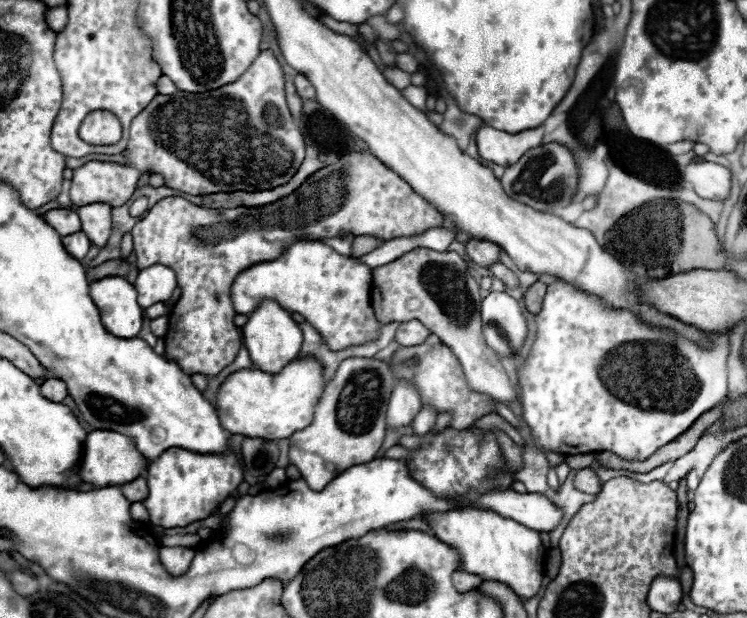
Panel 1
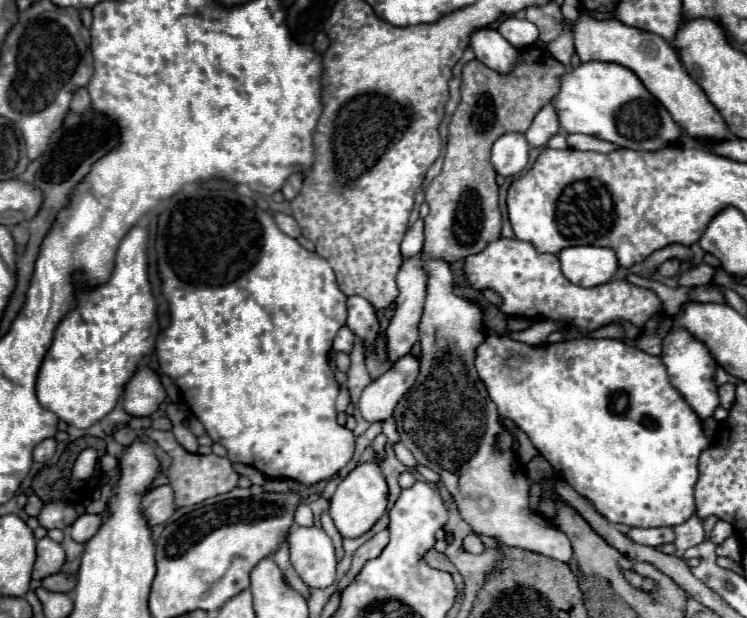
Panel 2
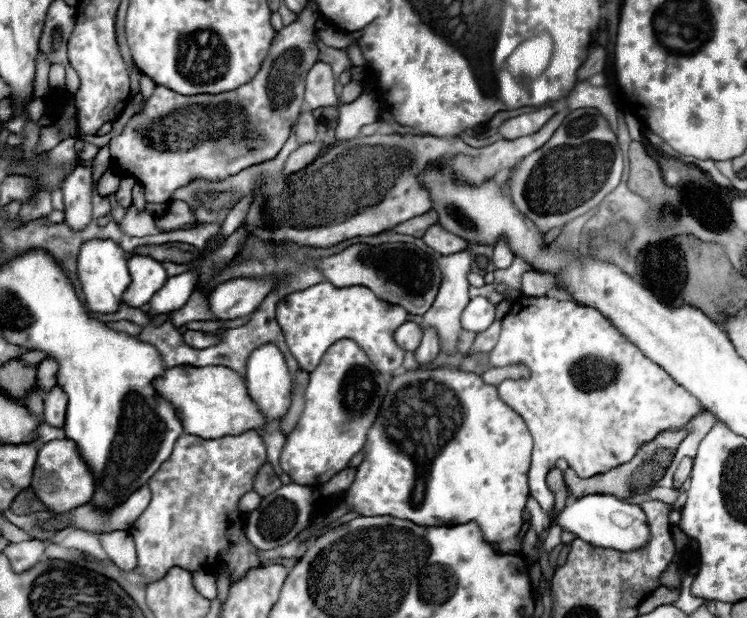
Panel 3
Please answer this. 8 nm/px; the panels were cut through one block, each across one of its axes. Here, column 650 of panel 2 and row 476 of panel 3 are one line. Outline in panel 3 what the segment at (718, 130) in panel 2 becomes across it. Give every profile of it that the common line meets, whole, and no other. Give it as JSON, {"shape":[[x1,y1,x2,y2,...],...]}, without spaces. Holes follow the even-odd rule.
{"shape":[[64,438,64,440,50,440,42,444,38,450,38,460,34,466,34,476,32,476,32,490,36,496,50,508,52,514,58,512,70,512,72,508,78,508,94,496,94,476,84,458,78,452,78,446,74,440]]}

